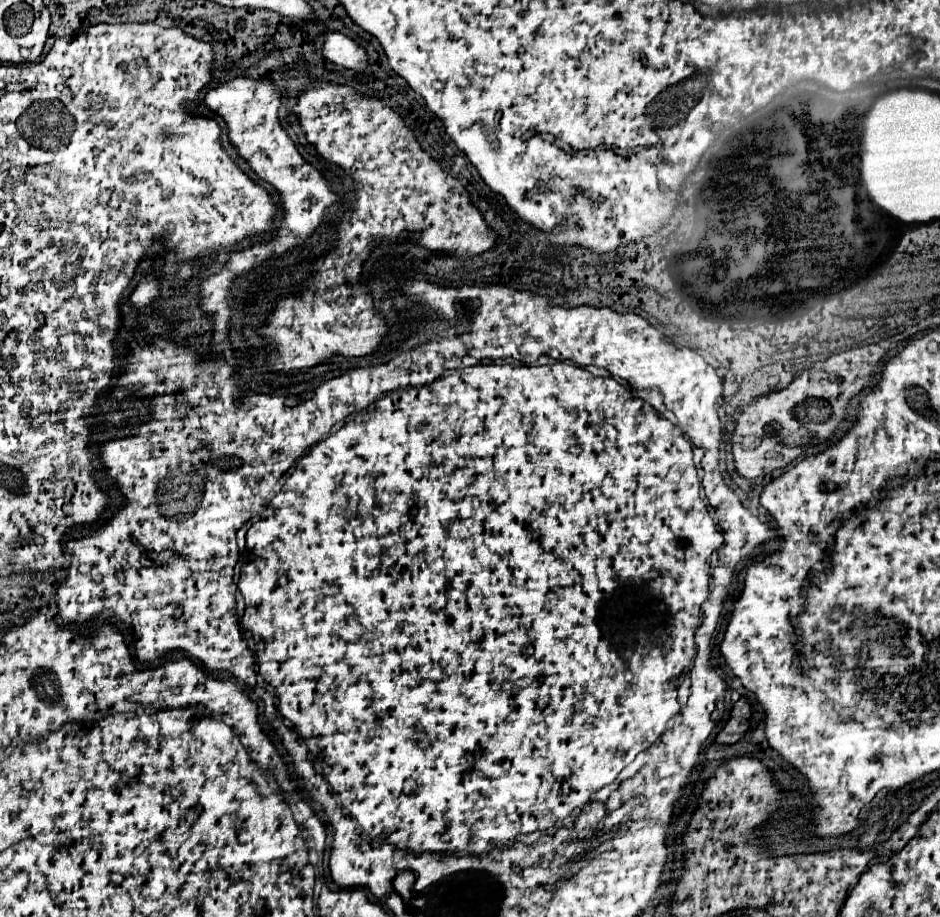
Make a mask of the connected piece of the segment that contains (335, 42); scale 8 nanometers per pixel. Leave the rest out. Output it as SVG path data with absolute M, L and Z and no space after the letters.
M329 32L323 34L323 56L339 66L351 68L351 70L367 70L369 62L367 62L367 54L361 46L357 46L351 38L347 38L341 32Z

